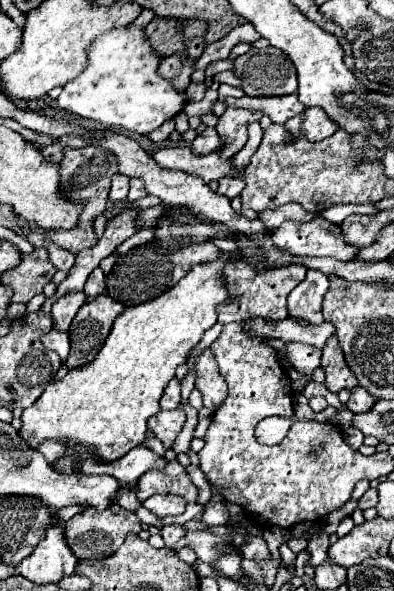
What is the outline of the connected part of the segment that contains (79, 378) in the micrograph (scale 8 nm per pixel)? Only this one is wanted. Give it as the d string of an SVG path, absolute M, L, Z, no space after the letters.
M221 252L221 256L213 262L195 264L173 288L165 294L147 300L145 304L129 306L123 314L115 320L109 338L105 340L103 348L95 356L91 364L85 368L69 370L63 380L51 382L41 398L23 410L23 430L19 432L21 438L31 446L37 448L43 440L57 440L61 442L65 436L75 438L85 446L95 446L93 454L79 452L79 458L97 456L105 462L117 460L125 456L131 448L139 446L147 438L147 420L159 412L159 400L163 390L167 388L169 380L175 376L177 366L185 364L191 350L199 344L205 330L209 330L217 322L217 306L229 302L227 284L225 284L225 264L233 260L231 252Z

